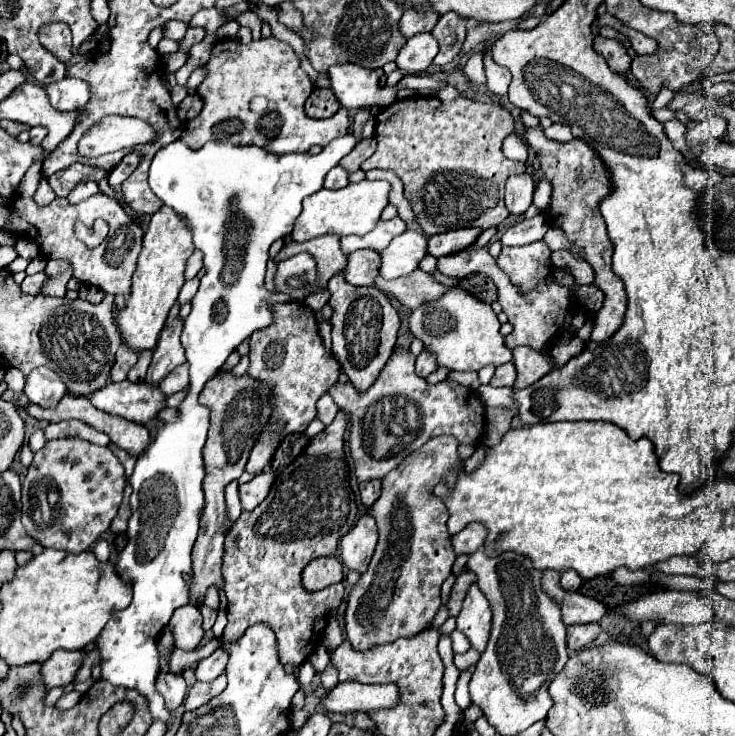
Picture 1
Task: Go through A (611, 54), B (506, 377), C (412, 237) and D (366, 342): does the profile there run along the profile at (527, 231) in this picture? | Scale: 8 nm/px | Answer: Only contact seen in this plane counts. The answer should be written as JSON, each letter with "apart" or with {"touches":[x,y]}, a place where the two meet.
{"A":"apart","B":"apart","C":"apart","D":"apart"}

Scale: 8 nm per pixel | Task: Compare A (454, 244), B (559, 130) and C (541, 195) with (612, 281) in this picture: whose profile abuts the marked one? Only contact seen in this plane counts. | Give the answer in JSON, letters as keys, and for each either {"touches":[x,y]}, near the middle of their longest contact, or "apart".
{"A":"apart","B":{"touches":[554,140]},"C":{"touches":[551,193]}}

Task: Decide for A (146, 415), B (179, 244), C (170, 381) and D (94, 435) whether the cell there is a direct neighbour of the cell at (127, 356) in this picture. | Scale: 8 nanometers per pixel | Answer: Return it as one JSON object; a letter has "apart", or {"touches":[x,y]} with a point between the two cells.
{"A":{"touches":[118,382]},"B":{"touches":[130,346]},"C":"apart","D":"apart"}

